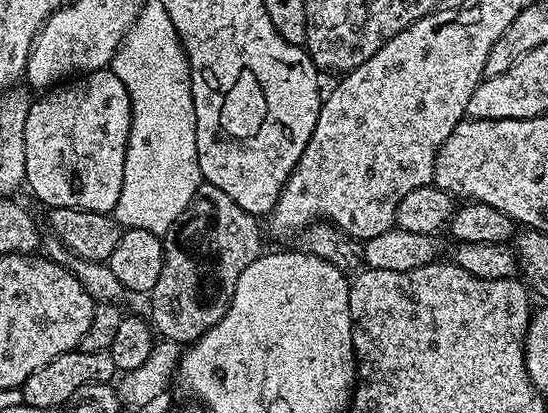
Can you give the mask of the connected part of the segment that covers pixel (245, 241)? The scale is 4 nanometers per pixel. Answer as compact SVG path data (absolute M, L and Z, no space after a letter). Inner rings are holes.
M202 182L187 209L163 237L163 273L151 293L151 323L156 334L173 343L195 343L227 313L235 285L251 261L262 254L261 227L258 216L247 213L215 185Z

